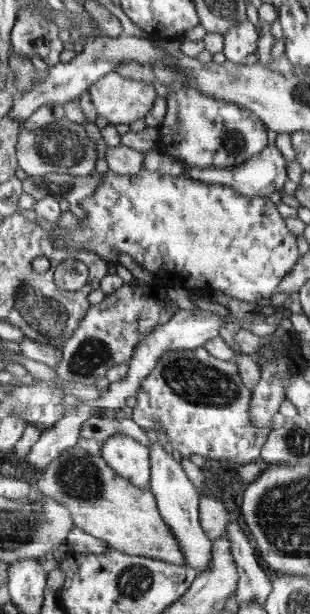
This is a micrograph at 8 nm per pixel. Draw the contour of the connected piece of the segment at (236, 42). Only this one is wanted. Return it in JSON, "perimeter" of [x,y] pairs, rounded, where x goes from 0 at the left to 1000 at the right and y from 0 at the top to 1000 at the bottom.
{"perimeter":[[[800,33],[771,36],[723,57],[723,90],[729,96],[765,106],[832,106],[829,65],[835,55],[823,42]]]}

